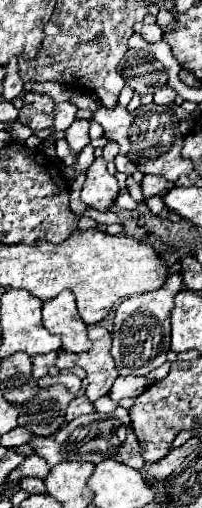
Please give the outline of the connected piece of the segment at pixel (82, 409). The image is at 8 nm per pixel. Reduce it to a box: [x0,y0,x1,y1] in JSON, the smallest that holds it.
[65,397,93,423]

